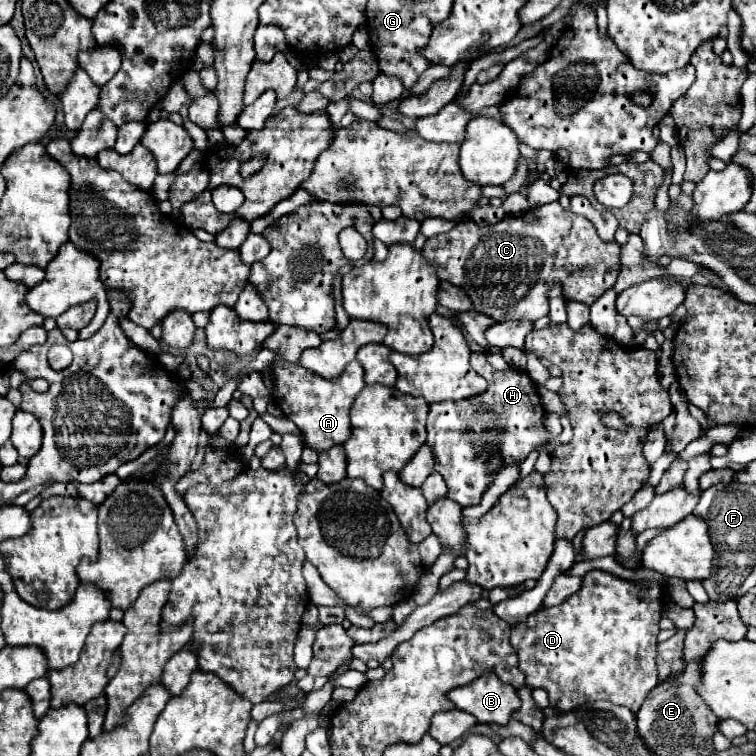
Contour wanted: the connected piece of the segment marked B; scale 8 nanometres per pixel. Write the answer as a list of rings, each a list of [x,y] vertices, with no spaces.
[[[488,670],[474,682],[450,690],[448,698],[458,710],[474,714],[482,724],[506,724],[520,706],[516,688]]]

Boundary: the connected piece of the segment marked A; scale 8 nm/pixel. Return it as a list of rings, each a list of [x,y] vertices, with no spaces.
[[[358,360],[350,362],[350,366],[346,366],[338,378],[334,378],[334,382],[318,378],[318,374],[306,370],[304,366],[298,366],[298,362],[278,362],[278,366],[274,366],[274,378],[274,402],[298,426],[298,430],[304,432],[302,440],[306,448],[322,452],[344,444],[350,438],[350,408],[354,398],[364,388],[364,370]]]

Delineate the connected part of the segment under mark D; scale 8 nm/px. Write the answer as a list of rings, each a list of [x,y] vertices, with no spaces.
[[[590,570],[578,594],[572,594],[562,604],[546,610],[538,610],[528,620],[512,628],[512,646],[520,658],[520,670],[526,674],[526,684],[532,688],[546,688],[550,704],[562,712],[570,712],[574,706],[586,700],[610,700],[638,712],[648,692],[658,684],[656,672],[656,646],[658,646],[658,622],[664,608],[662,582],[644,580],[648,588],[640,588],[638,582],[622,580],[604,570]]]

